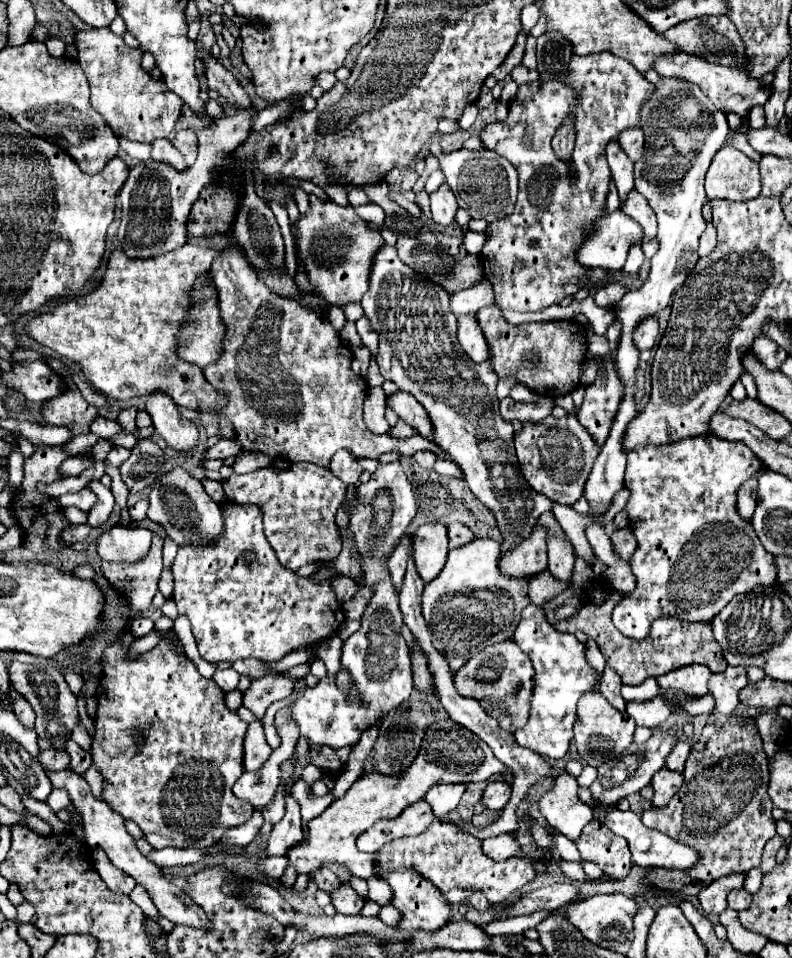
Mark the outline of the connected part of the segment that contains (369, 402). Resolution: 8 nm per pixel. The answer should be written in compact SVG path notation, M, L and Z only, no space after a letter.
M372 386L368 388L368 396L364 402L364 422L368 422L368 428L376 434L384 434L390 430L390 424L384 418L384 408L386 408L386 394L382 386Z

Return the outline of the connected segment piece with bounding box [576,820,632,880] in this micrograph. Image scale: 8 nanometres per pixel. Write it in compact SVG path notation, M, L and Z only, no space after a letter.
M592 820L584 826L580 838L576 840L582 860L590 860L602 868L604 874L612 878L624 878L632 868L630 850L624 838L606 834L606 828Z

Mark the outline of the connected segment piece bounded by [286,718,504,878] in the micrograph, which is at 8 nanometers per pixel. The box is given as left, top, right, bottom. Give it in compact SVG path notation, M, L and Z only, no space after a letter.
M450 718L434 722L422 740L420 752L414 758L414 762L396 776L370 772L360 776L352 788L336 802L332 802L318 818L314 818L310 826L308 842L292 848L286 856L290 864L296 866L298 874L310 874L312 870L320 868L324 862L338 862L350 868L352 874L360 878L370 878L374 874L373 856L362 853L356 848L356 838L364 830L372 828L378 820L392 820L396 818L406 806L418 802L424 798L424 794L434 784L468 784L468 782L484 782L494 774L504 772L504 764L496 760L494 752L484 744L478 736L474 736L464 726L456 724Z

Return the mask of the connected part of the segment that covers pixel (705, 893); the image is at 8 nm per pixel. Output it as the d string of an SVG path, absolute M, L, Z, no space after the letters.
M742 872L728 874L728 876L722 876L720 880L708 884L708 888L700 890L698 898L702 902L702 910L708 916L718 916L722 910L726 910L726 896L728 896L728 892L732 888L734 890L744 888L744 878L746 878L746 874L742 874Z

